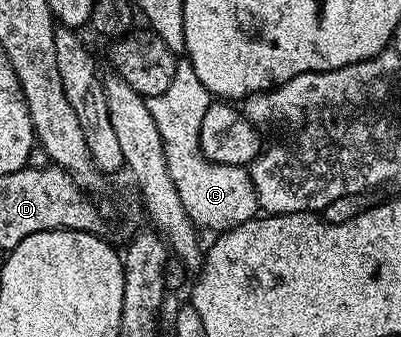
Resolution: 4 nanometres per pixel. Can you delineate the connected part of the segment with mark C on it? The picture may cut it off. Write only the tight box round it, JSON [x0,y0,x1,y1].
[147,56,260,232]

